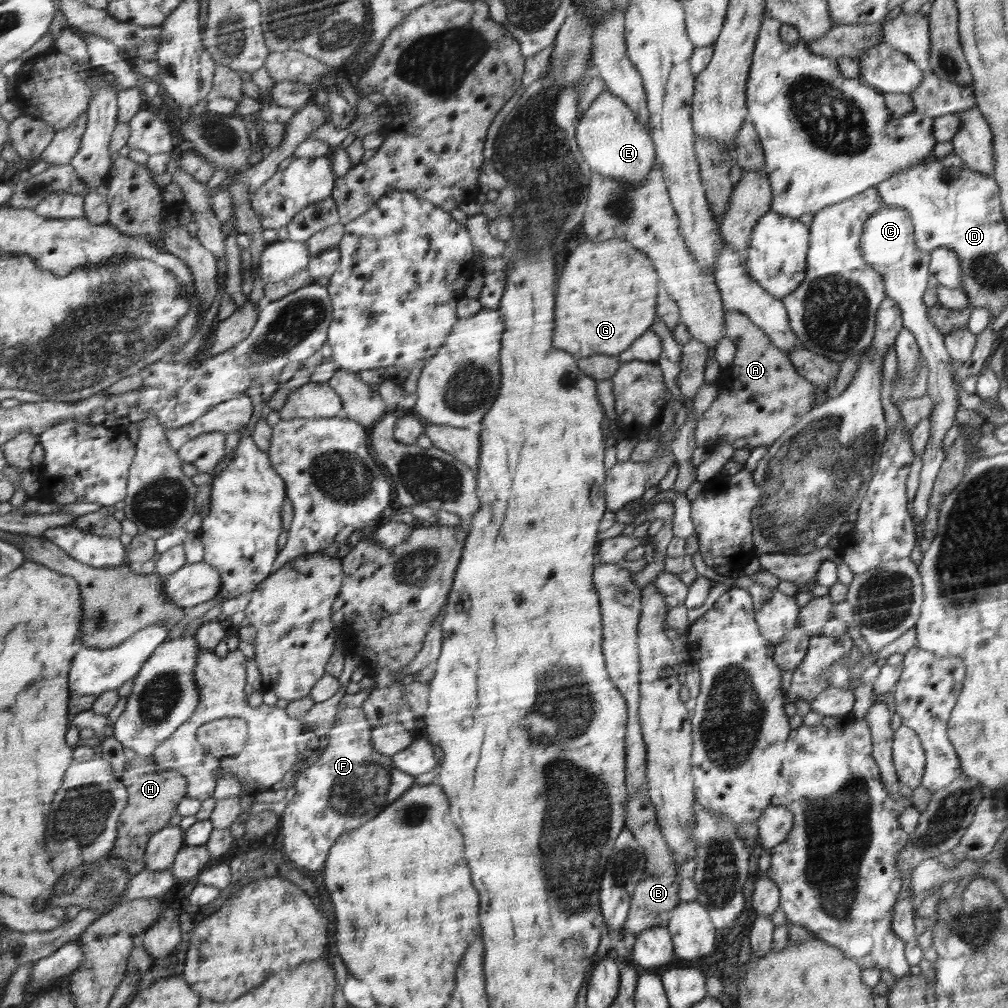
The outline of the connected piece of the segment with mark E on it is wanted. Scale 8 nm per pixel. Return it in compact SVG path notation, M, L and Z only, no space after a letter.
M608 88L594 100L590 110L578 119L577 129L580 152L593 173L634 185L634 188L648 180L656 160L654 140L648 127L638 120L635 111Z

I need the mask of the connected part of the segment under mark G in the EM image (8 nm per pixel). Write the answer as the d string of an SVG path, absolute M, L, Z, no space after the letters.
M624 240L584 242L568 258L560 276L560 300L556 300L556 348L580 357L579 368L598 382L611 379L619 369L616 357L631 346L632 341L650 330L656 316L658 277L652 259L638 252Z

